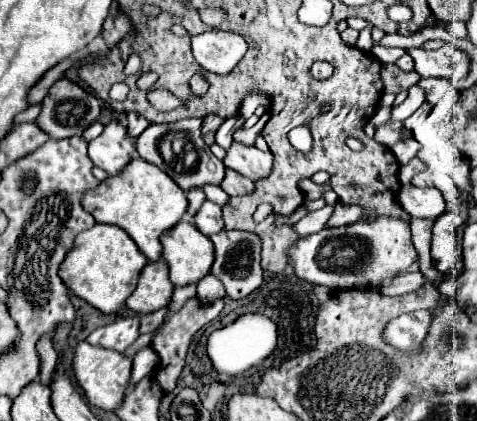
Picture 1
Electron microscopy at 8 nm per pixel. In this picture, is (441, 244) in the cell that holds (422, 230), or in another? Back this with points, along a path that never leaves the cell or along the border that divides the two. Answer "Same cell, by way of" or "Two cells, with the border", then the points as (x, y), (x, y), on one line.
Two cells, with the border (434, 221), (434, 227), (432, 228), (431, 248), (432, 264), (438, 272), (441, 272), (444, 275)

